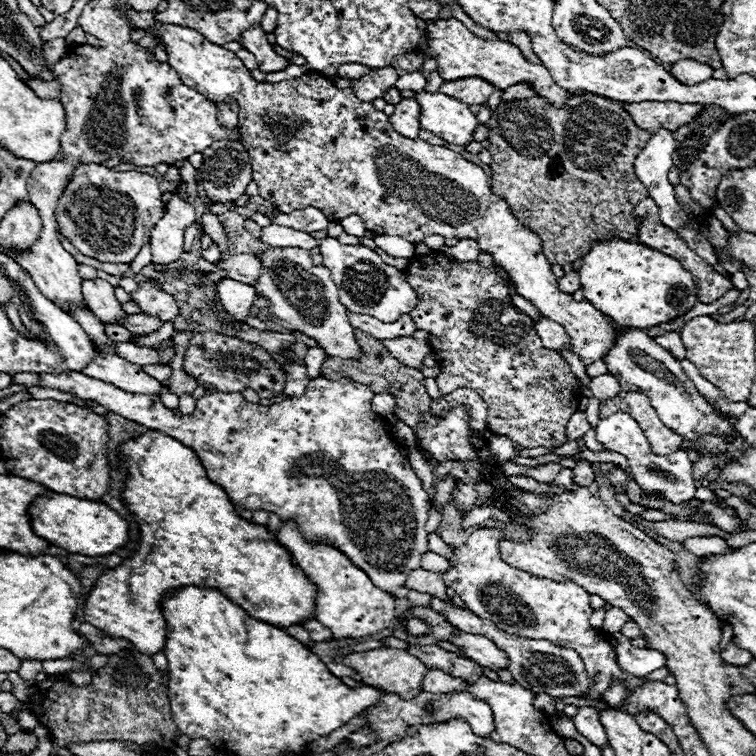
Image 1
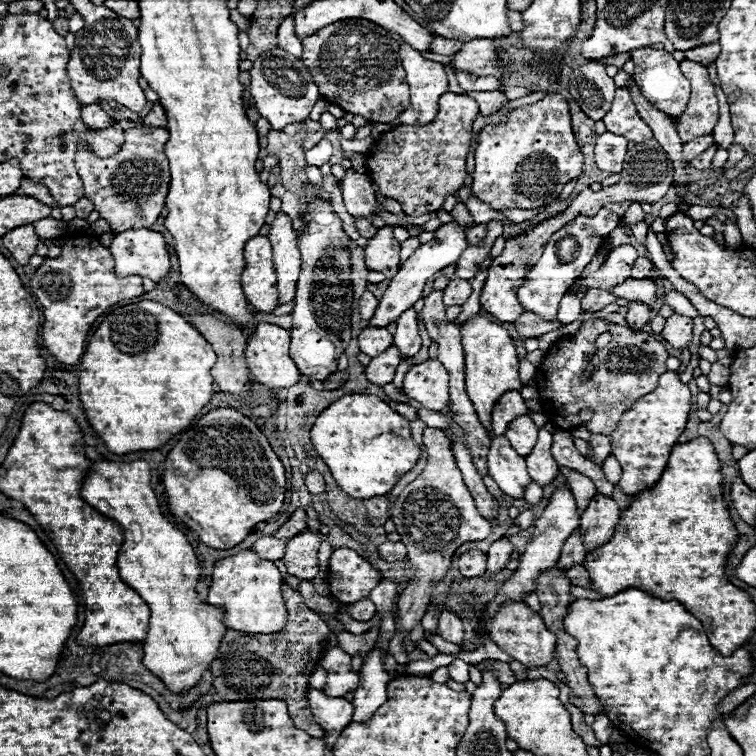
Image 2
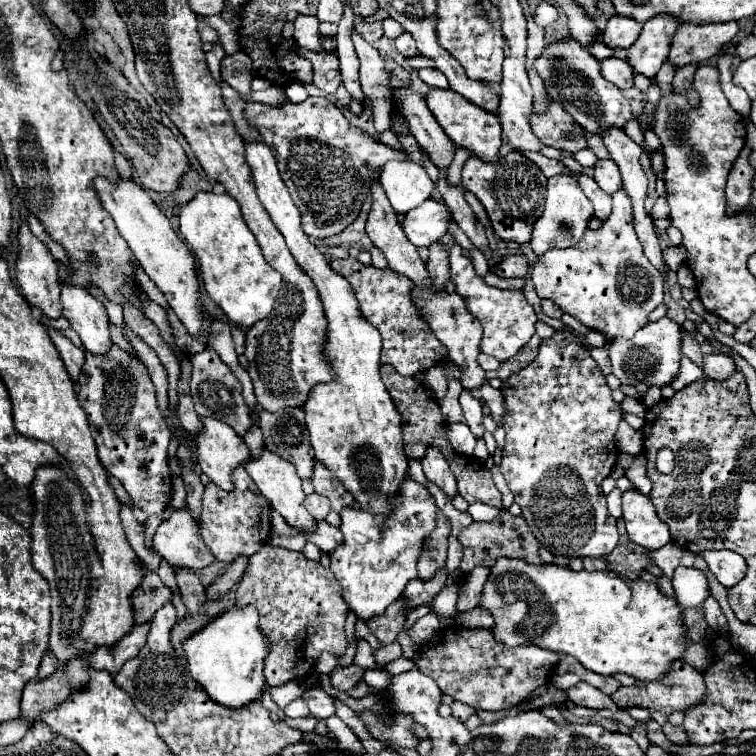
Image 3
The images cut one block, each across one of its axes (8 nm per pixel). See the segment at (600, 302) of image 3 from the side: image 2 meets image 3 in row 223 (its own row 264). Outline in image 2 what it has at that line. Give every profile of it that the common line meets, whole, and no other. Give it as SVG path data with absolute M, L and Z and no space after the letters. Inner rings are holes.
M630 244L618 246L608 254L608 258L600 266L600 270L586 276L582 284L586 288L602 288L602 290L608 290L616 284L622 284L624 280L630 278L628 272L630 272L636 258L638 258L638 252L634 246L630 246Z

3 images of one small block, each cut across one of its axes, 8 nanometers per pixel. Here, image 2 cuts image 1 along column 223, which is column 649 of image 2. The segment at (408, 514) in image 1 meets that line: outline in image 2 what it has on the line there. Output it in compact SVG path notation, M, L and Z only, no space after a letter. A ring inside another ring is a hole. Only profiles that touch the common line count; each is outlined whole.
M664 372L658 380L658 386L648 396L642 396L642 400L636 400L636 404L622 416L610 440L612 454L618 456L618 462L622 466L622 478L618 484L624 494L638 494L658 482L666 468L670 450L686 426L690 408L690 388L680 382L680 376L676 372Z

